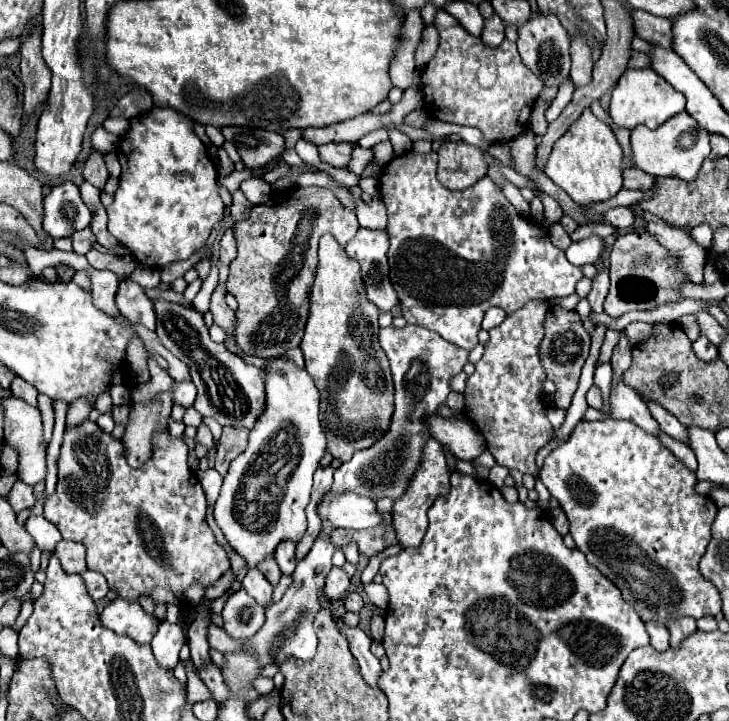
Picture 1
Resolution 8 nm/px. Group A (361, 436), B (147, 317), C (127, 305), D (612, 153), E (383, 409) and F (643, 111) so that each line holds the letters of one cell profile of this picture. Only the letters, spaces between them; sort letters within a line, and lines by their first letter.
A E
B C
D
F

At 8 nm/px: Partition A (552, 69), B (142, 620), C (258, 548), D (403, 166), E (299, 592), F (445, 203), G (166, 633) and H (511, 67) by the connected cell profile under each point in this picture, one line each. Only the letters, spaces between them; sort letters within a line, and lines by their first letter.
A
B
C
D F
E
G
H

